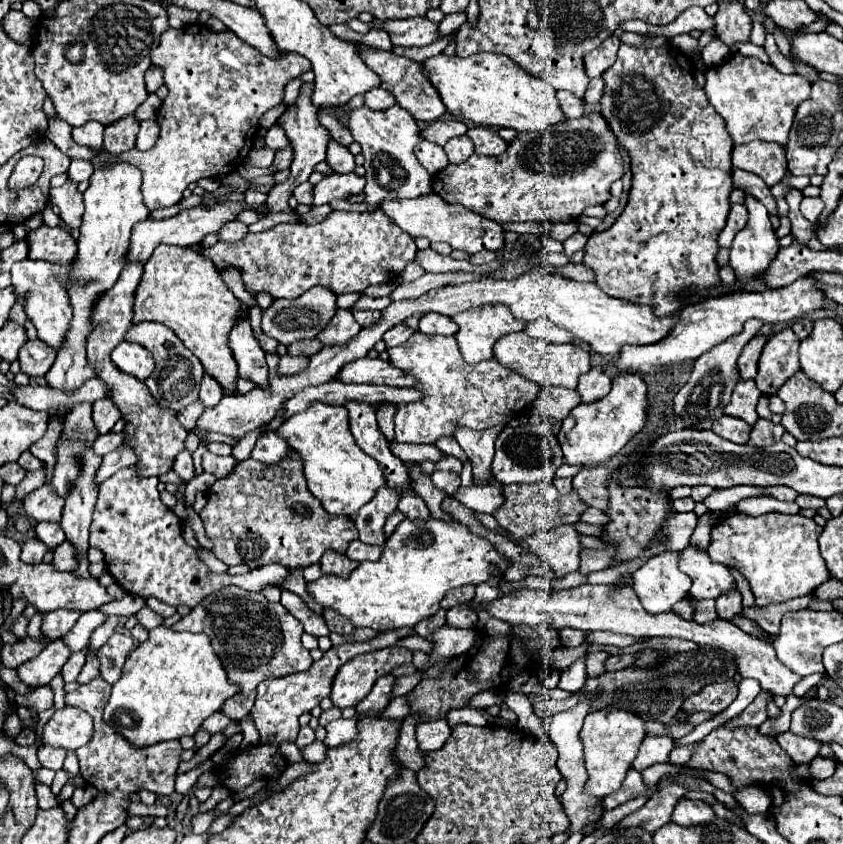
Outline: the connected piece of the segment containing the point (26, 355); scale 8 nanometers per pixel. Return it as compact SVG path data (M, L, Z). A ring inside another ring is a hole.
M40 339L26 341L26 345L20 349L18 361L22 365L22 373L26 373L28 377L42 377L56 361L56 351Z

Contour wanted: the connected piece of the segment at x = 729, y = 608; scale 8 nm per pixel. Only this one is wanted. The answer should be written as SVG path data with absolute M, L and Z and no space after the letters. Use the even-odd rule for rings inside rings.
M730 591L722 597L718 597L716 611L718 611L718 617L726 619L726 621L732 621L734 617L740 617L742 615L742 595L738 591Z

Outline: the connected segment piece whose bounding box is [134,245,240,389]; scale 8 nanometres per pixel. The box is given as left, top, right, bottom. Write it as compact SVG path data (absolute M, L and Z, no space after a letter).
M158 245L144 263L144 273L136 289L134 323L158 321L170 327L182 343L202 361L204 371L222 387L234 389L238 367L228 347L228 333L240 313L240 301L224 285L220 271L192 247Z

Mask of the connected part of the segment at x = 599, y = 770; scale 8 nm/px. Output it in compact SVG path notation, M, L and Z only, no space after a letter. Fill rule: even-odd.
M602 709L586 715L584 727L580 731L580 739L584 745L584 765L588 771L584 791L598 799L604 799L612 791L618 791L622 781L626 779L628 769L632 767L632 761L638 755L638 747L644 737L644 721L634 713L622 709Z

